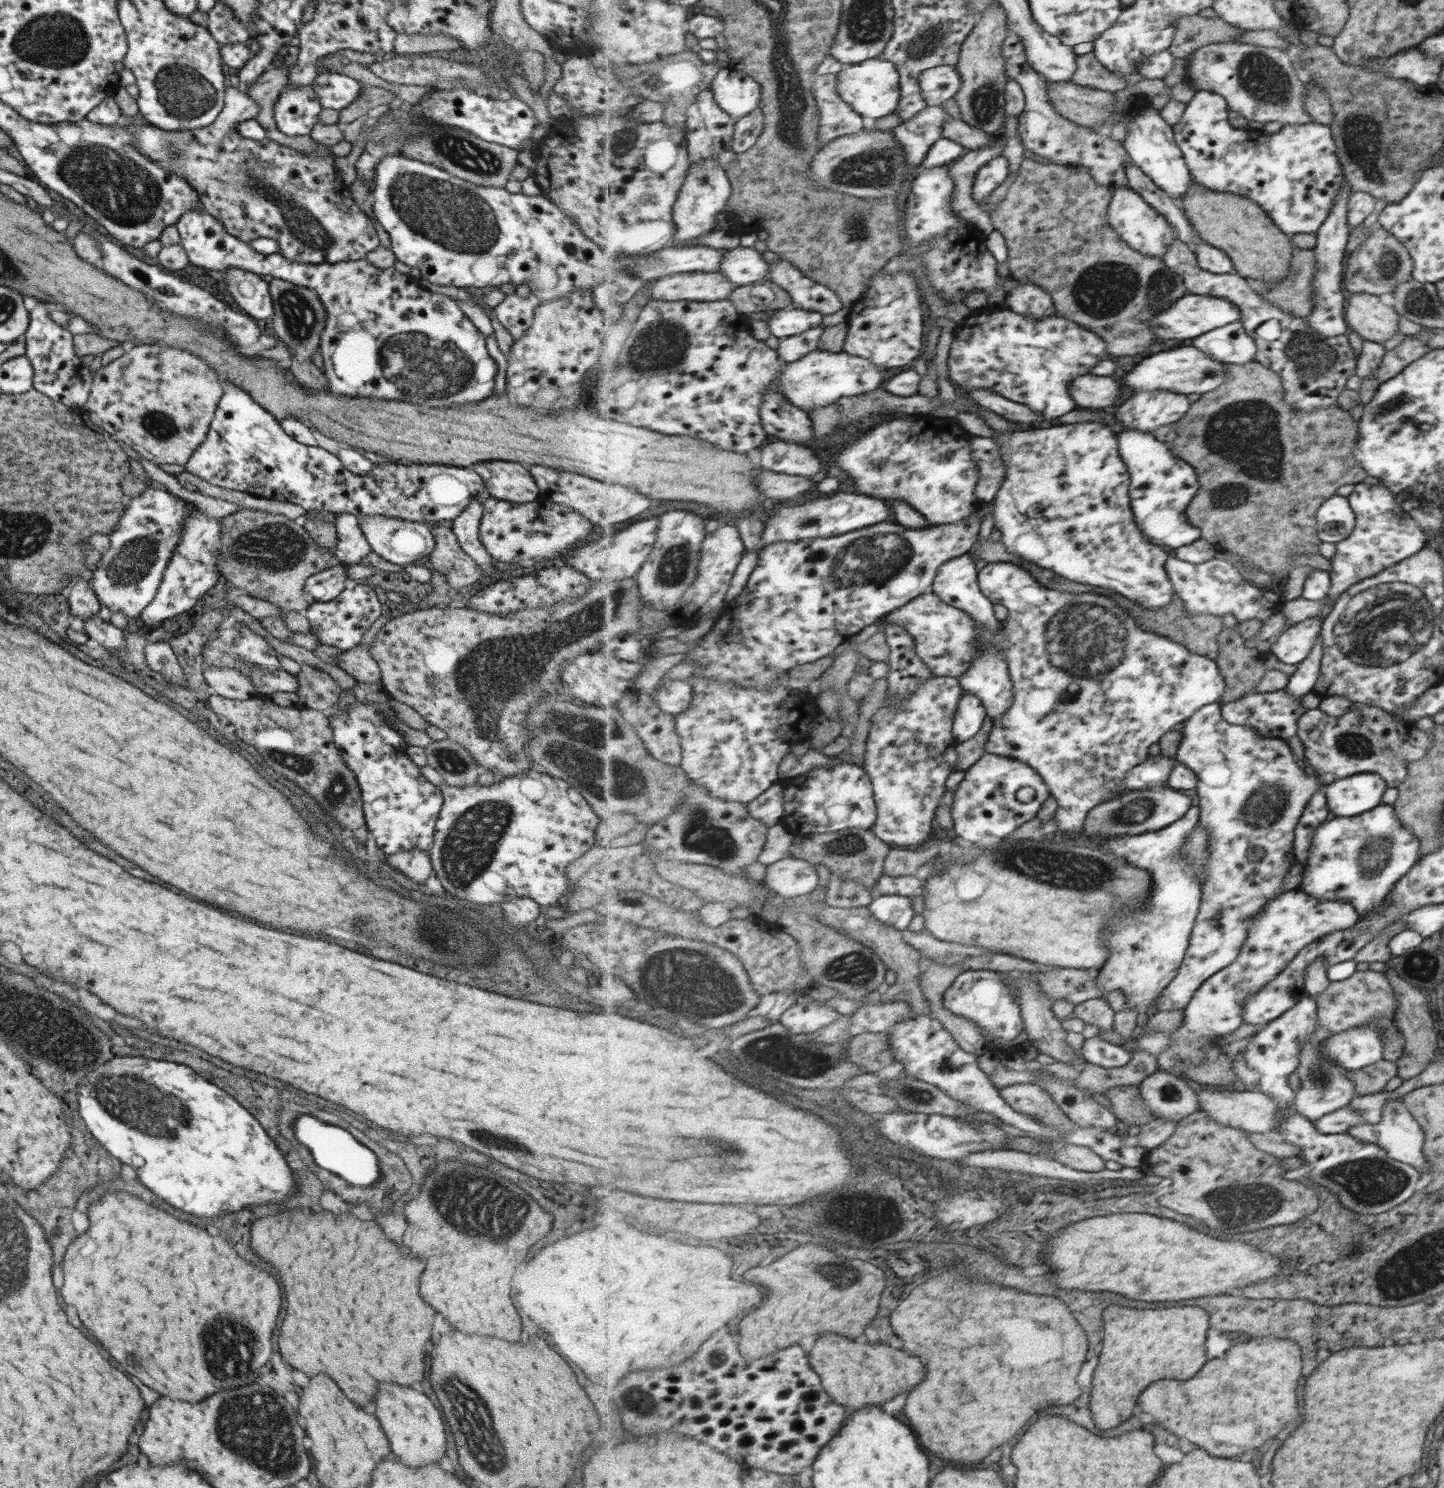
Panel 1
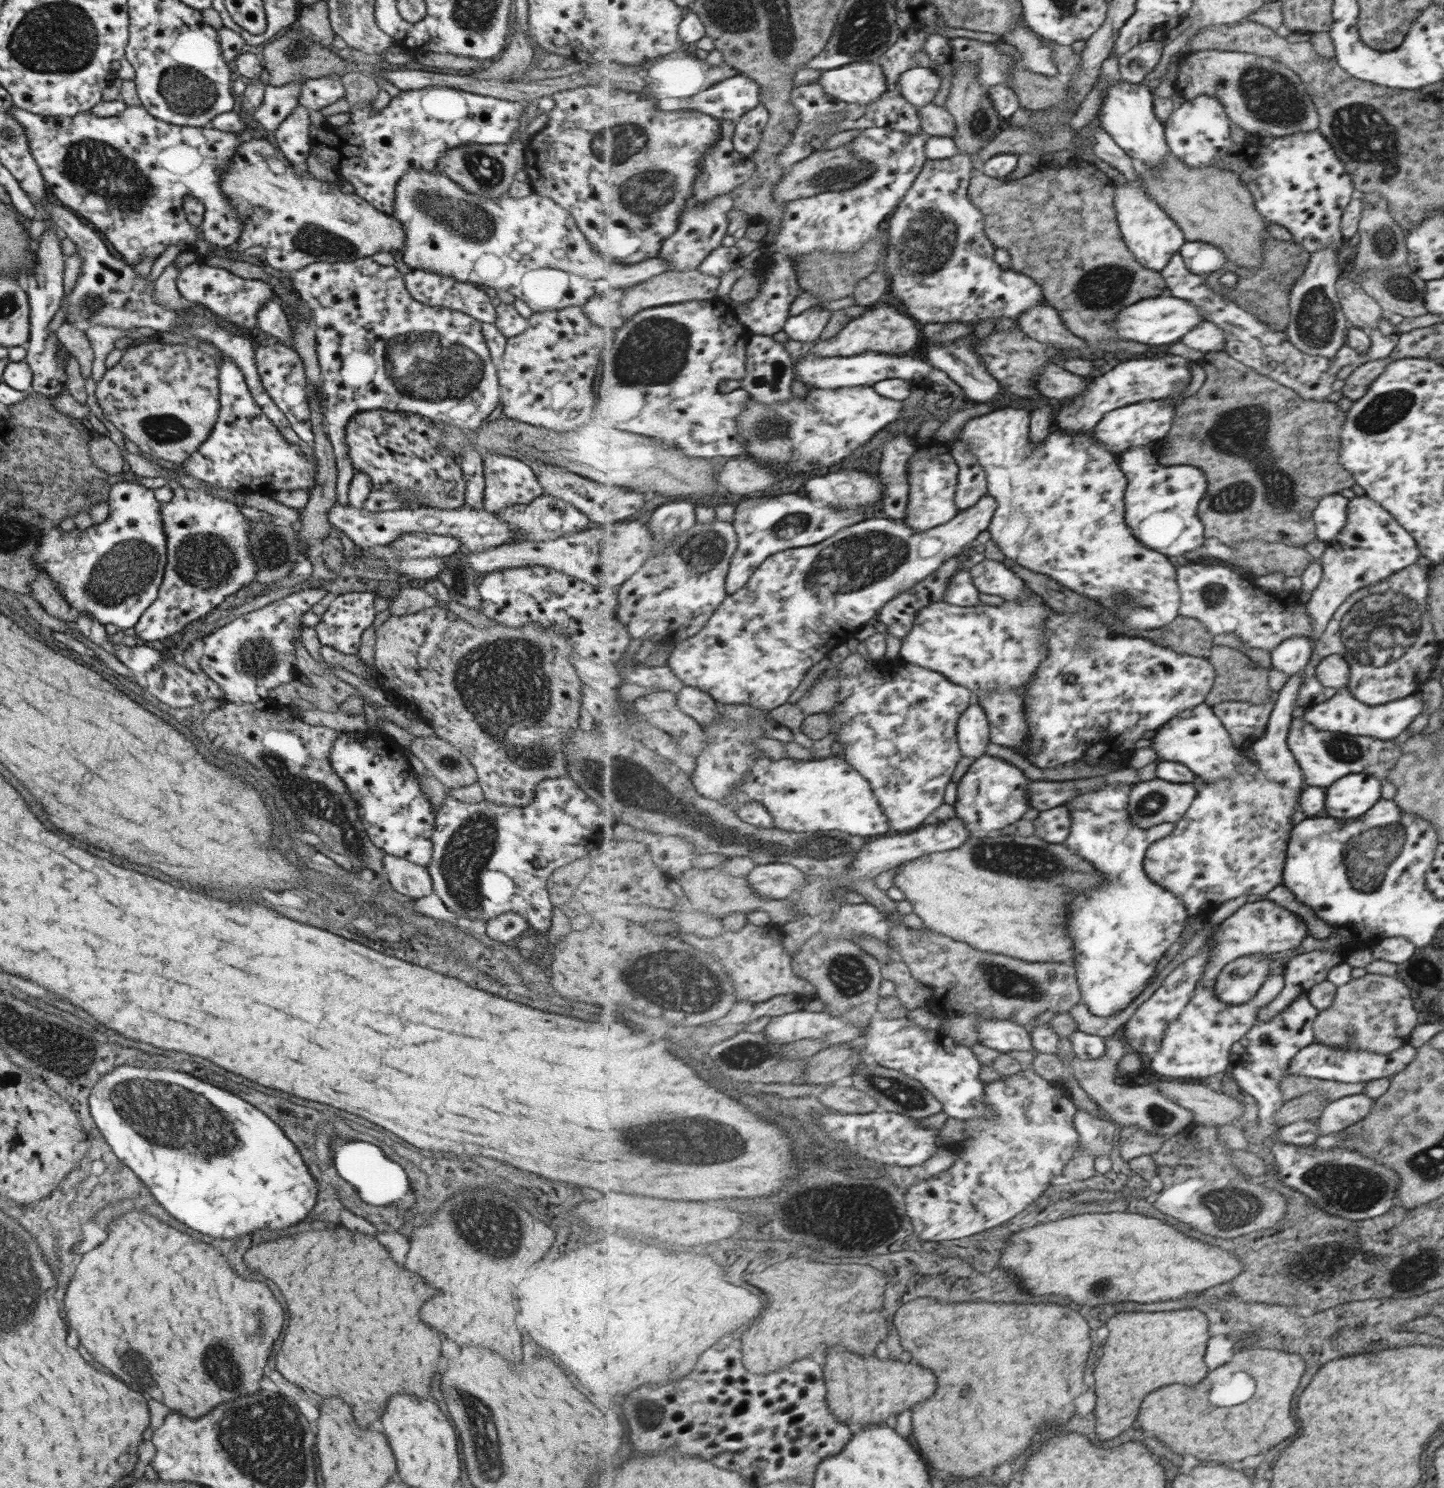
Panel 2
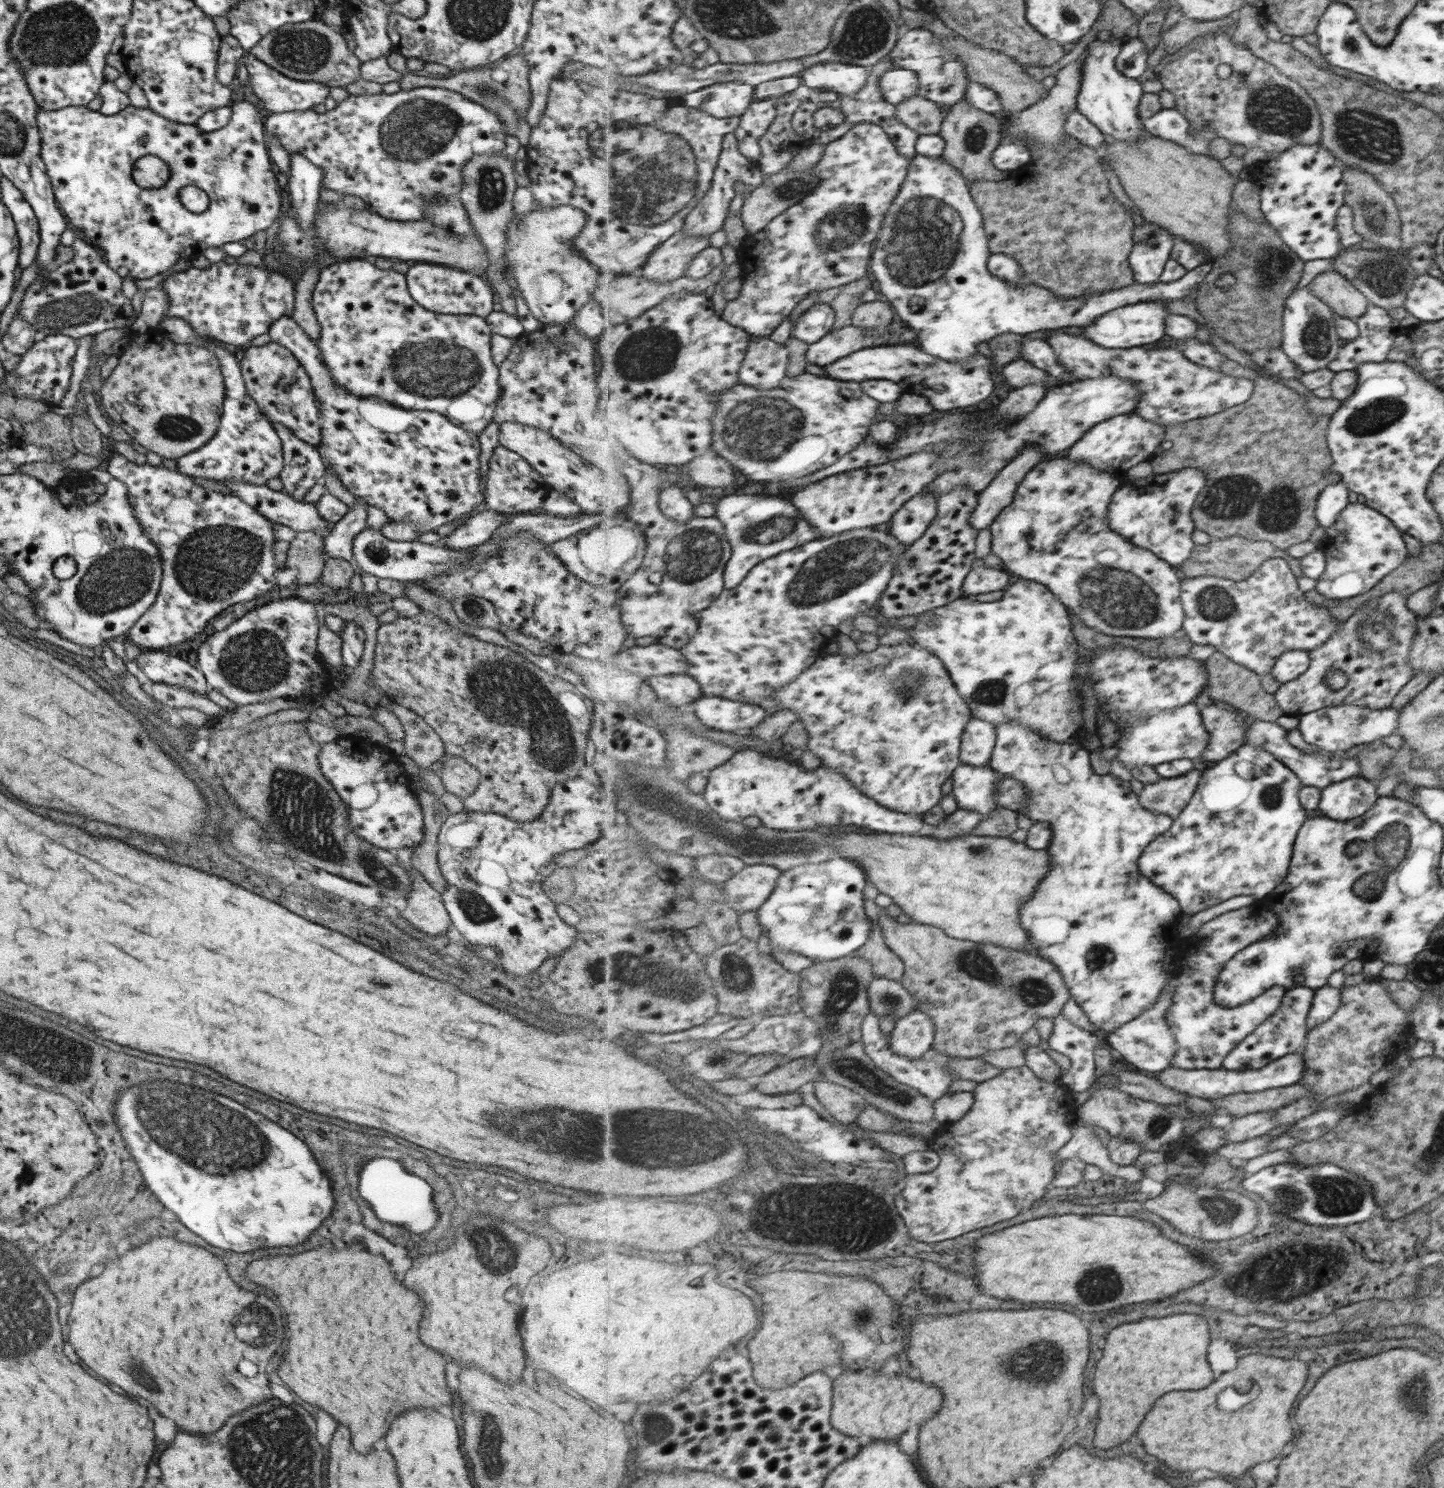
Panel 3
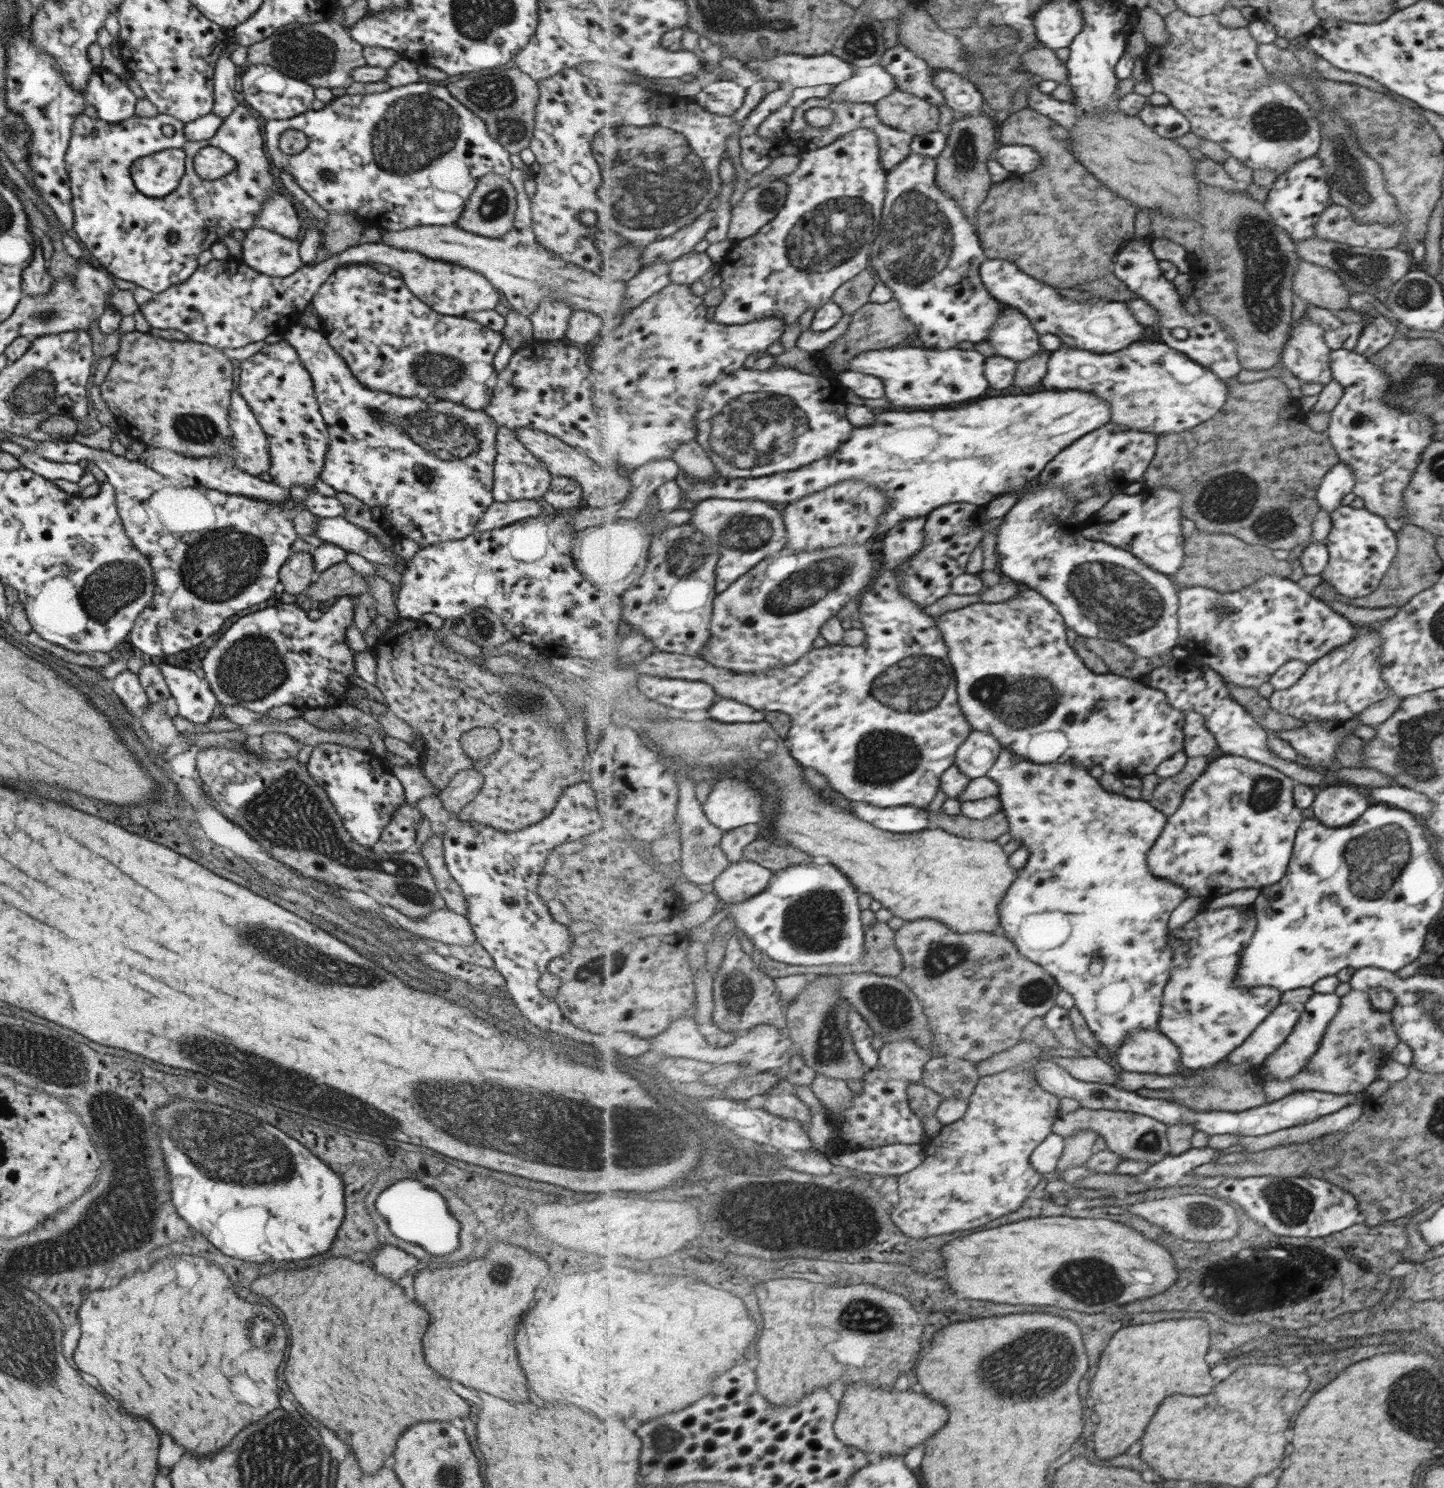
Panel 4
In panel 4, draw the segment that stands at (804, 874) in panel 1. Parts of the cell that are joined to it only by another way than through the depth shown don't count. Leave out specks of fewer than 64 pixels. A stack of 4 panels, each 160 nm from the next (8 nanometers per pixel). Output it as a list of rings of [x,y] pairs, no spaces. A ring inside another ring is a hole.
[[[755,861],[731,863],[713,882],[724,904],[737,905],[762,893],[774,871]]]

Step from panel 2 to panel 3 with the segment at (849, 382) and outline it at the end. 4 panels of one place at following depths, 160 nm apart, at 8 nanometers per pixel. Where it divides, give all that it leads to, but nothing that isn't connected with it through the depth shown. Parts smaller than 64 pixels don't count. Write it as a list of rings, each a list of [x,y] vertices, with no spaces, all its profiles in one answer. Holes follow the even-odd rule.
[[[878,346],[858,350],[858,352],[842,360],[828,365],[823,370],[825,370],[827,377],[835,380],[851,380],[855,382],[873,381],[873,378],[877,378],[877,380],[893,380],[893,382],[901,384],[901,388],[905,392],[924,396],[937,410],[953,410],[953,408],[975,406],[975,404],[987,400],[995,392],[995,382],[993,382],[993,376],[991,376],[992,362],[983,354],[977,356],[973,362],[953,364],[953,362],[945,362],[941,358],[935,358],[935,356],[923,352],[921,348],[915,348],[915,346]]]

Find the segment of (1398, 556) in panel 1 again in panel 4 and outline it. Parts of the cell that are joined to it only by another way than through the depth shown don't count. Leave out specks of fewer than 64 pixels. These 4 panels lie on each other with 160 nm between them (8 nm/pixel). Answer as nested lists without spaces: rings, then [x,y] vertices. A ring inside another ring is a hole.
[[[1339,506],[1329,513],[1329,518],[1331,528],[1323,540],[1328,550],[1328,561],[1320,572],[1320,578],[1343,596],[1367,596],[1377,588],[1379,580],[1394,559],[1396,536],[1379,515],[1365,508]],[[1225,754],[1224,757],[1220,757],[1212,762],[1207,768],[1206,773],[1186,790],[1186,796],[1183,799],[1182,805],[1174,815],[1168,817],[1166,830],[1162,833],[1162,837],[1158,839],[1158,842],[1155,843],[1155,847],[1151,849],[1148,857],[1151,872],[1154,875],[1158,875],[1159,878],[1178,883],[1179,886],[1187,889],[1193,898],[1195,896],[1203,898],[1204,903],[1222,894],[1239,890],[1239,888],[1256,887],[1260,890],[1273,884],[1273,882],[1278,882],[1288,867],[1294,837],[1299,829],[1299,824],[1303,821],[1301,809],[1298,806],[1293,806],[1293,801],[1293,780],[1279,772],[1277,768],[1267,766],[1266,763],[1255,762],[1253,759]]]

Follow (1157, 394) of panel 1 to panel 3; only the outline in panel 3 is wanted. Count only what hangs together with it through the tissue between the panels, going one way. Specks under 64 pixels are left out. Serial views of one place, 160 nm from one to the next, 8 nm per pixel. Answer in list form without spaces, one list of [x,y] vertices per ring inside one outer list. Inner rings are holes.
[[[1133,411],[1100,422],[1064,454],[1071,462],[1090,464],[1097,466],[1099,470],[1124,477],[1127,470],[1131,470],[1133,466],[1150,460],[1166,436],[1167,427],[1158,422],[1151,422]]]

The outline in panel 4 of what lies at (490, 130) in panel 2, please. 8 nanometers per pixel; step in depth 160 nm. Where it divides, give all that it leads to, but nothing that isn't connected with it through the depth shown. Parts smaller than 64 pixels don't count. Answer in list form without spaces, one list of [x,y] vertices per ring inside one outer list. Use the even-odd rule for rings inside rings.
[[[421,81],[412,82],[397,88],[389,87],[385,92],[373,94],[345,94],[340,97],[334,97],[330,103],[319,110],[307,109],[293,118],[285,120],[271,119],[265,121],[265,140],[264,148],[269,159],[269,164],[274,171],[284,170],[293,177],[297,186],[305,191],[319,206],[326,211],[332,210],[333,213],[347,213],[355,218],[362,220],[367,227],[383,231],[401,231],[417,226],[450,226],[454,225],[461,211],[463,210],[467,197],[475,188],[475,183],[480,176],[485,176],[490,172],[499,176],[507,177],[512,169],[509,162],[509,153],[494,138],[490,137],[486,126],[478,115],[471,112],[466,106],[463,106],[455,97],[449,94],[449,91],[438,83],[425,83]],[[292,128],[303,132],[308,141],[303,151],[294,155],[287,155],[279,151],[277,140],[284,130]]]

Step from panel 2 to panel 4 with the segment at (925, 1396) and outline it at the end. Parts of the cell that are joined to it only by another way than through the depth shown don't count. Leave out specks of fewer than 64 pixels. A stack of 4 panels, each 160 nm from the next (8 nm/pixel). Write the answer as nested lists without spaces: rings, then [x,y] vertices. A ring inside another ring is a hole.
[[[867,1382],[859,1384],[861,1388],[853,1388],[849,1384],[840,1399],[841,1409],[834,1424],[834,1431],[847,1446],[853,1446],[863,1452],[877,1452],[879,1456],[895,1456],[907,1454],[911,1448],[923,1444],[937,1430],[941,1430],[949,1412],[943,1404],[933,1402],[931,1398],[917,1392],[893,1392],[891,1387],[871,1388]]]

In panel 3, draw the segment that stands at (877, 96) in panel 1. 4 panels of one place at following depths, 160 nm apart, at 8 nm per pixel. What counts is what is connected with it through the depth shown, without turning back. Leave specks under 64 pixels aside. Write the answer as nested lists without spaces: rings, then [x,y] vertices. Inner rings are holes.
[[[840,62],[819,63],[799,72],[803,85],[843,96],[861,92],[869,82],[871,68]]]

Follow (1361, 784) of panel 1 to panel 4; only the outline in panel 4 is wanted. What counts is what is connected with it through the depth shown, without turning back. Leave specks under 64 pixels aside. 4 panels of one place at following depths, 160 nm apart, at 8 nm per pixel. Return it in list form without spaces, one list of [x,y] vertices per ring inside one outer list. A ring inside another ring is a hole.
[[[1352,784],[1330,786],[1314,795],[1311,812],[1323,826],[1347,826],[1371,805],[1366,789]]]

